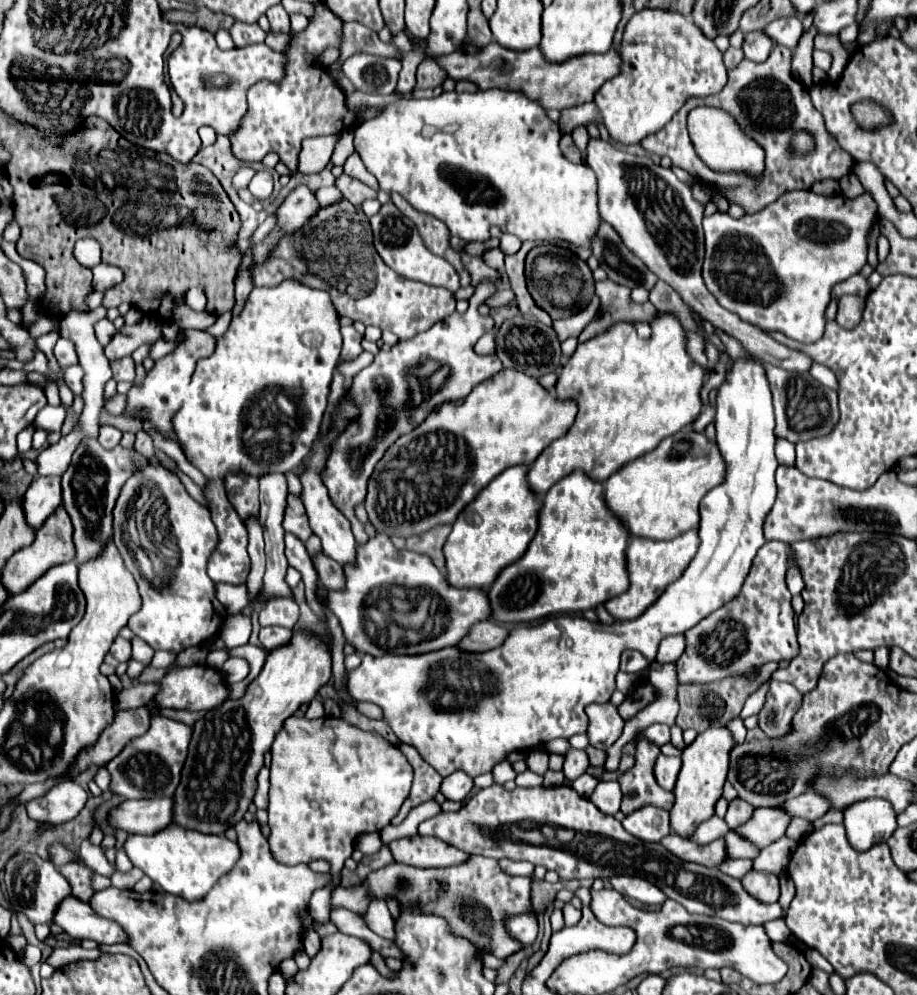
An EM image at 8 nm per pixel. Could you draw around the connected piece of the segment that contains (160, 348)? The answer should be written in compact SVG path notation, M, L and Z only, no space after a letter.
M180 333L175 339L171 341L165 341L163 339L157 340L150 347L149 357L153 360L160 359L169 354L175 347L183 341L183 333Z

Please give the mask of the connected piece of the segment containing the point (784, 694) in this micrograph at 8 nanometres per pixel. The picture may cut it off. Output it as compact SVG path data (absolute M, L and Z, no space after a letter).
M769 679L765 705L759 711L759 729L769 739L787 737L793 731L793 715L801 707L801 693L785 681Z

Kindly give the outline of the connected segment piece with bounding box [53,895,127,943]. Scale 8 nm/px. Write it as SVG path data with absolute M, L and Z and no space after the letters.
M69 895L57 905L53 923L75 939L93 939L97 943L127 943L123 929L113 921L99 919L89 903Z

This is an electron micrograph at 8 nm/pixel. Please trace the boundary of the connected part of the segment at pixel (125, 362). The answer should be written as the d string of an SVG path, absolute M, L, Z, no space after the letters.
M131 357L113 361L113 363L111 363L111 369L113 369L113 379L115 379L117 383L119 383L119 381L133 383L133 379L135 379L135 361L133 361Z

